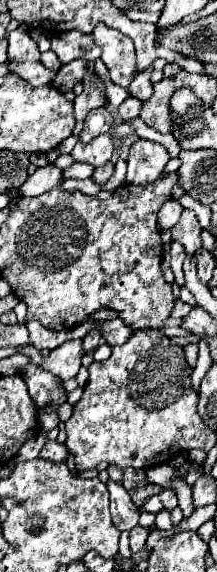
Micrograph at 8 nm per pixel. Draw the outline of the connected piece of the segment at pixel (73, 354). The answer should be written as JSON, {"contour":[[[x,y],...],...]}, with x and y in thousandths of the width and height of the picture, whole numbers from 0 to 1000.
{"contour":[[[332,593],[304,596],[286,603],[267,603],[258,610],[230,614],[221,628],[184,628],[175,638],[203,649],[230,649],[249,656],[267,656],[276,663],[332,663],[350,659],[359,645],[369,645],[369,631],[378,631],[378,593]]]}

